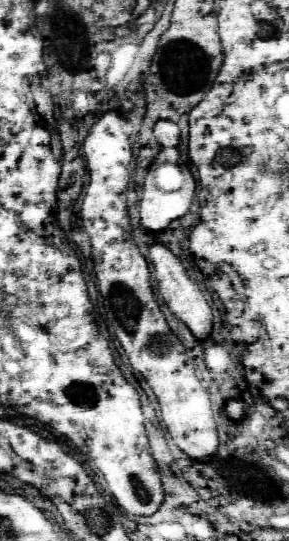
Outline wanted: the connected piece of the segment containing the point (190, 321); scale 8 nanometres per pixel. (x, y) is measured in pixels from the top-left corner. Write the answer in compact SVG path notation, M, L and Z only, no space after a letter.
M153 243L149 247L149 255L147 260L153 267L153 275L159 283L159 293L161 297L165 299L167 307L173 311L173 315L177 319L181 319L189 329L191 333L197 337L197 339L205 339L209 333L211 333L211 307L207 305L203 293L199 291L199 287L189 279L189 275L185 273L185 267L181 265L181 261L173 255L173 251L169 247L165 247L163 243Z

